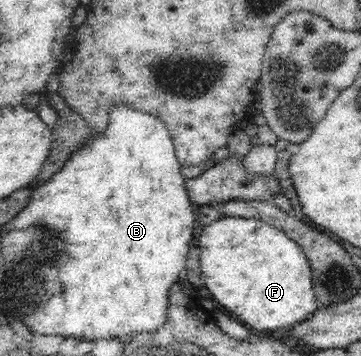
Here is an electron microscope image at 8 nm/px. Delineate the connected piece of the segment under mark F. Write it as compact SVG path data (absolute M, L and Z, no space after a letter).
M224 216L214 220L209 225L205 226L199 236L199 261L201 270L201 279L204 281L204 286L209 289L212 295L212 301L217 307L223 309L227 314L232 316L235 320L244 324L248 328L252 328L254 332L271 332L276 329L285 329L285 327L292 328L296 323L301 323L307 316L310 316L318 309L319 305L315 299L315 288L313 287L313 274L311 273L311 266L309 260L305 256L302 247L290 238L283 230L267 223L266 221L257 218L244 218Z

